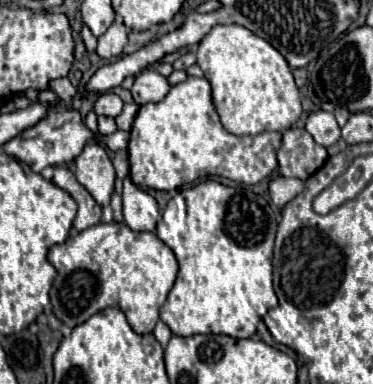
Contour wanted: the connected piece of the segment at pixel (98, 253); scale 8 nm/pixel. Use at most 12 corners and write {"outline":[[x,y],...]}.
{"outline":[[97,224],[49,250],[53,314],[119,308],[153,332],[177,260],[153,232]]}

